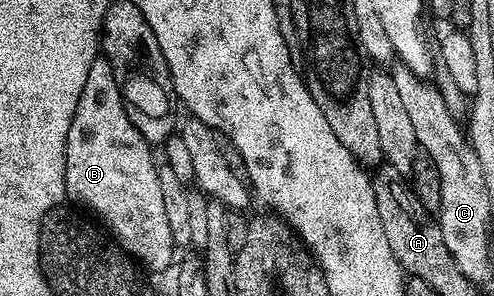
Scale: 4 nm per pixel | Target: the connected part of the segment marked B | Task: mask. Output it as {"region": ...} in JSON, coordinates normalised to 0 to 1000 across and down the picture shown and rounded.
{"region":[[[196,193],[190,220],[182,220],[182,247],[174,247],[174,287],[166,287],[166,328],[158,328],[146,368],[142,449],[134,463],[130,639],[140,676],[156,672],[164,686],[160,689],[164,703],[180,699],[188,713],[184,723],[217,770],[225,804],[241,821],[245,841],[257,848],[281,899],[285,889],[308,916],[332,916],[340,899],[350,899],[352,824],[344,801],[344,747],[336,747],[328,625],[320,625],[324,564],[320,537],[316,551],[314,530],[308,527],[308,510],[312,510],[310,486],[291,473],[287,449],[279,449],[279,436],[255,382],[227,226],[217,199]]]}

